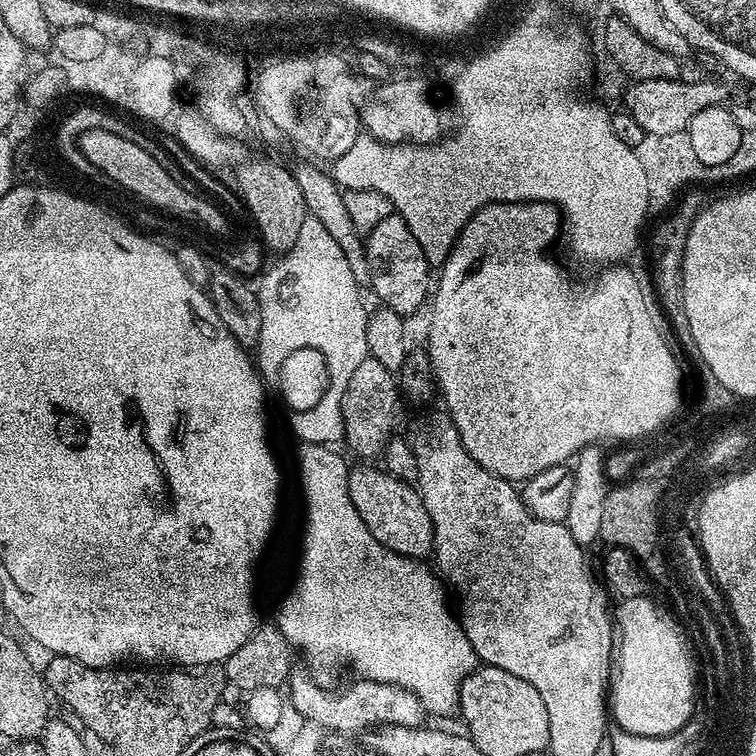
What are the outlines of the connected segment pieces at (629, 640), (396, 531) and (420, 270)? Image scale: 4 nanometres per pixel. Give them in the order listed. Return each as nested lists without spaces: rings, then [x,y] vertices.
[[[639,596],[623,601],[618,616],[618,667],[610,688],[610,712],[615,723],[627,732],[639,736],[669,736],[676,732],[692,716],[698,700],[698,682],[692,669],[692,656],[684,645],[684,636],[668,612],[663,612],[652,598]]]
[[[356,466],[346,476],[350,502],[354,510],[358,510],[358,518],[370,530],[370,534],[389,552],[397,552],[399,556],[424,558],[433,551],[432,519],[422,502],[419,491],[411,483],[399,480],[383,467]]]
[[[395,214],[382,218],[382,222],[378,222],[378,226],[367,233],[363,243],[366,262],[369,263],[370,282],[374,282],[374,291],[381,305],[399,314],[416,312],[420,307],[423,309],[430,296],[430,265],[422,246],[418,246],[418,238],[410,234],[410,226],[406,226],[404,219]]]

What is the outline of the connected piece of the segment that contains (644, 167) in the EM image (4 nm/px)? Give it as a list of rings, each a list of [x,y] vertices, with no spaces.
[[[687,131],[674,134],[646,134],[641,145],[632,148],[630,155],[642,174],[642,202],[648,220],[663,215],[677,199],[676,194],[686,184],[698,182],[708,174],[708,169],[698,161],[694,150],[691,149]]]

